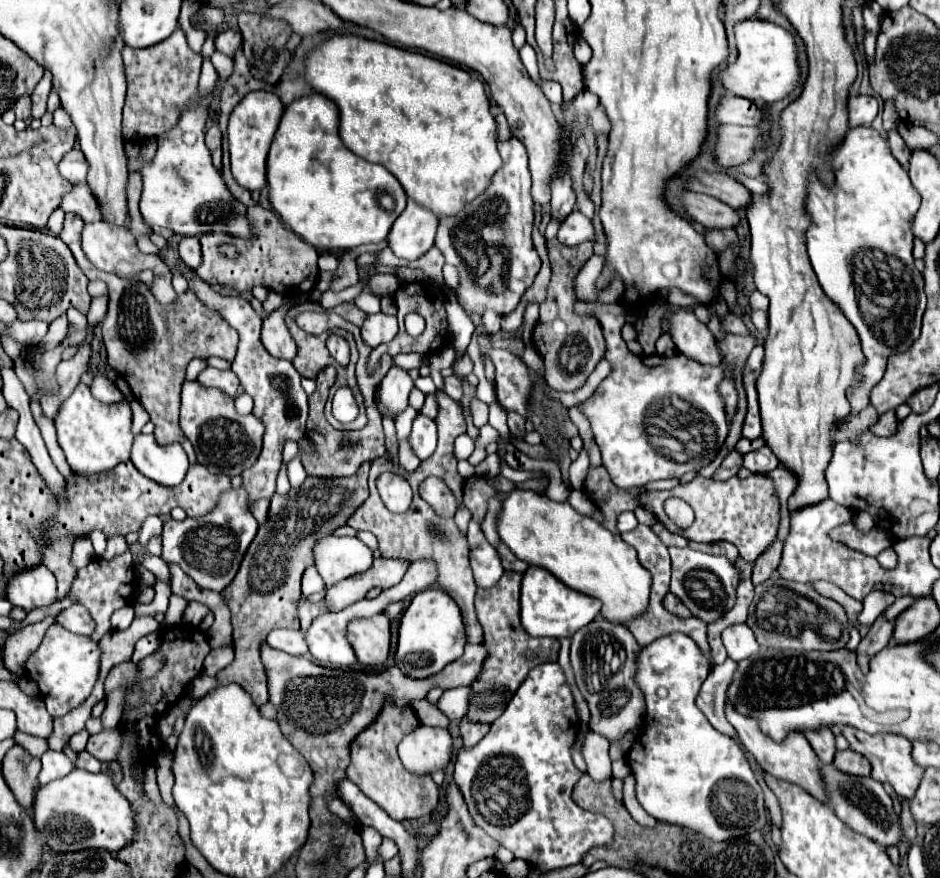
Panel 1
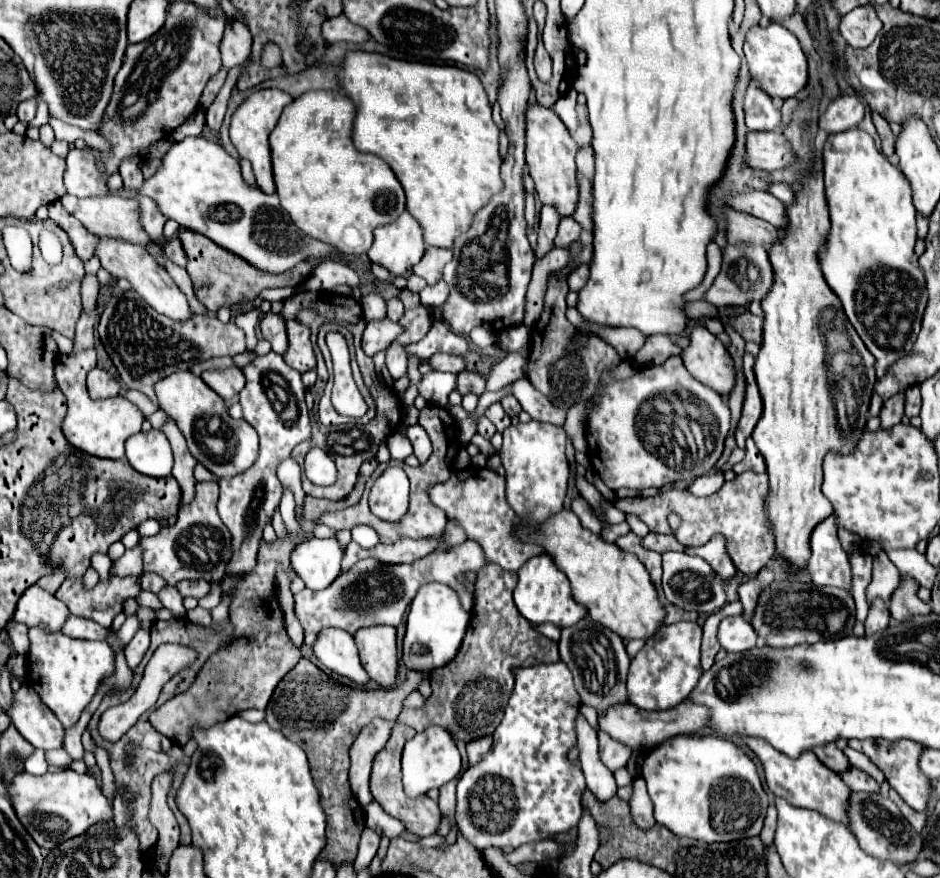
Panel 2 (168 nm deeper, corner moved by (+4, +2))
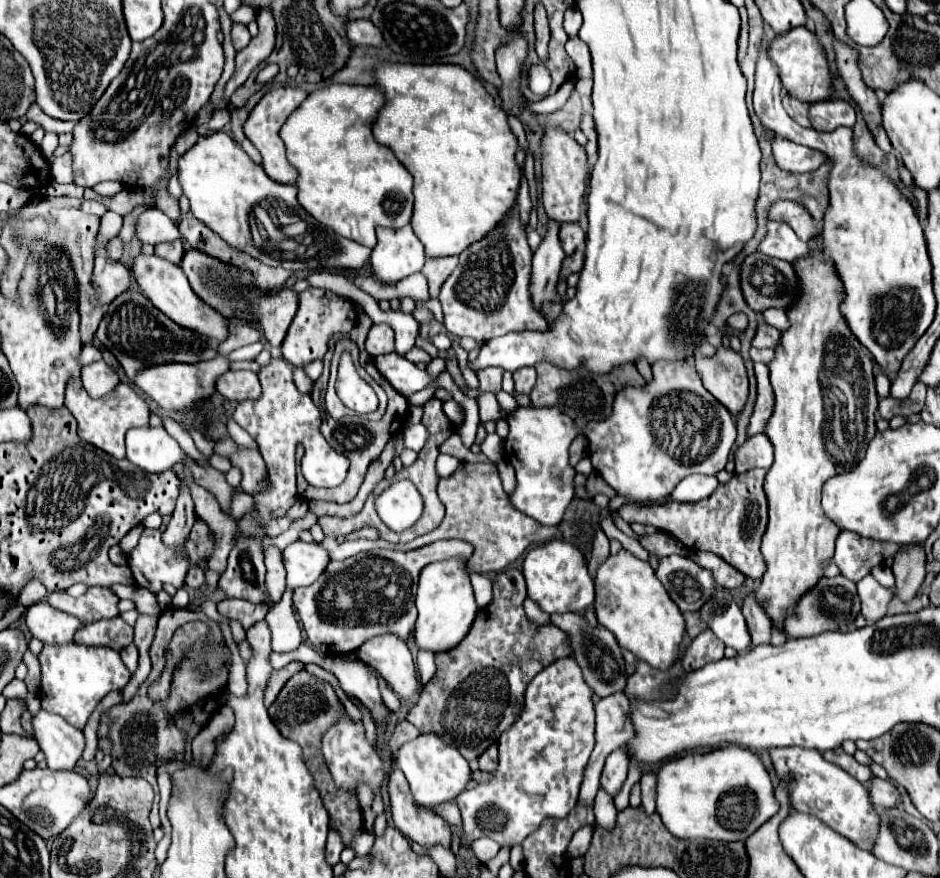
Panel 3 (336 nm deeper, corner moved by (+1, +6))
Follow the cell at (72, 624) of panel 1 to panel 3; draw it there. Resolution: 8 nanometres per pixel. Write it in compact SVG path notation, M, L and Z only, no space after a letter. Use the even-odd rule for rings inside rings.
M121 617L101 619L77 631L75 641L81 645L101 645L121 651L133 641L133 627L129 627Z

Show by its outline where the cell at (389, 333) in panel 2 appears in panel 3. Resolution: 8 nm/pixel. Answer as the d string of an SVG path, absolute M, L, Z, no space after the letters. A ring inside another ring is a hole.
M385 323L373 325L367 335L367 353L371 357L377 357L381 353L393 353L395 351L395 341L393 341L393 329Z

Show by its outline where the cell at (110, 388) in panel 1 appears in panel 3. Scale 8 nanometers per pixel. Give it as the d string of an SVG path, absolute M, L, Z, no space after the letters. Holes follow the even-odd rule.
M101 359L97 363L91 363L91 365L85 365L83 371L81 371L81 381L83 381L83 387L85 391L91 395L91 397L103 397L107 395L109 391L113 391L119 383L119 377L117 373Z

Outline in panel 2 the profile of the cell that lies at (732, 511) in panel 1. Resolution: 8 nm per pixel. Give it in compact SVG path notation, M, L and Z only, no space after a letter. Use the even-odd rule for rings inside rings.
M748 471L748 473L738 475L734 481L726 481L722 489L710 497L694 497L688 489L672 487L654 497L616 499L614 505L626 515L628 513L638 515L654 533L666 533L666 535L672 533L684 547L698 547L702 543L708 543L712 535L722 533L728 541L728 553L736 569L742 571L744 575L756 575L762 567L768 565L770 557L774 555L774 533L772 533L768 513L766 513L768 493L770 493L768 475L762 473L756 479L756 473ZM670 511L682 517L682 523L676 531L672 531L666 521L666 515Z

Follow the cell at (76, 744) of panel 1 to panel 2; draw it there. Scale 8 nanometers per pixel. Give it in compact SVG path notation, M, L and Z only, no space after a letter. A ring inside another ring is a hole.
M64 748L47 751L46 760L48 761L49 765L59 767L70 764L73 761Z

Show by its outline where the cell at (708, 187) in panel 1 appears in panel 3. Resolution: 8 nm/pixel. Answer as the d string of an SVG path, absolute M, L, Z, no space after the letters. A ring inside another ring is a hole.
M779 201L771 207L769 211L769 219L773 221L781 221L781 223L787 223L801 241L813 241L819 231L815 227L815 221L813 217L809 215L809 211L799 205L799 203L793 203L793 201Z

